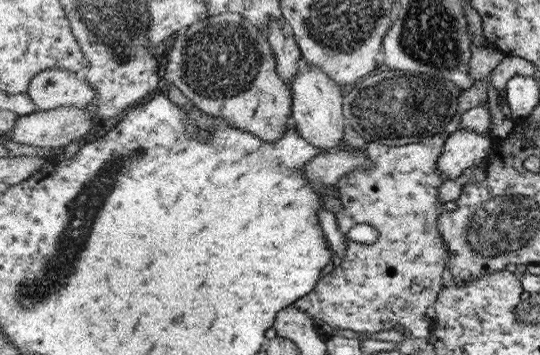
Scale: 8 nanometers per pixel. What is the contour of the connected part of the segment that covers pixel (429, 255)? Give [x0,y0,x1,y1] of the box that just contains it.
[293,131,449,336]

